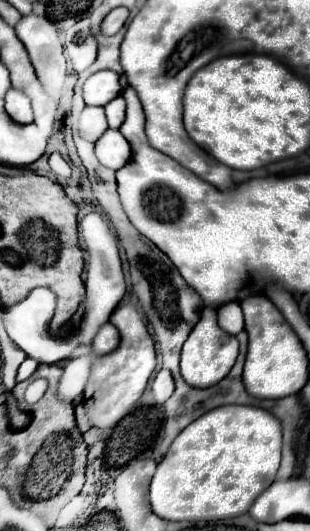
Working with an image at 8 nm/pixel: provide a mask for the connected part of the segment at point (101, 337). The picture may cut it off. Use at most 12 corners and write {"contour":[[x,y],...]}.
{"contour":[[105,323],[93,339],[95,353],[115,351],[119,331]]}

